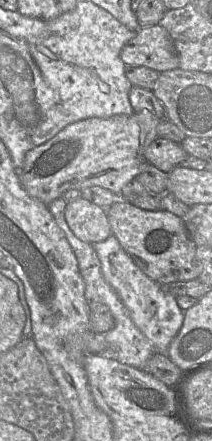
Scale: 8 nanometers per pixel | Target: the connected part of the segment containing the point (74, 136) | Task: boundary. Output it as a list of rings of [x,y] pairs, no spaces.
[[[143,110],[132,115],[118,115],[106,119],[88,118],[69,124],[52,139],[26,153],[23,167],[18,170],[20,183],[31,197],[47,206],[72,189],[82,191],[99,186],[121,195],[122,188],[149,164],[145,150],[158,138],[157,126],[160,121],[150,111]]]

